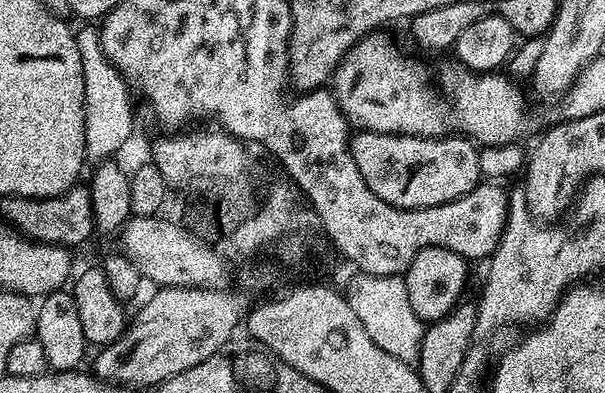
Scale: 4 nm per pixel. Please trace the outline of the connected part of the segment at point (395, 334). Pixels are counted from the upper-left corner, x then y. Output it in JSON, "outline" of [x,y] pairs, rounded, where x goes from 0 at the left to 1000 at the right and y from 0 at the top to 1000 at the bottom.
{"outline":[[[587,692],[575,720],[570,753],[575,758],[585,802],[597,814],[598,827],[612,850],[612,863],[666,921],[683,926],[694,911],[698,863],[704,835],[702,819],[684,802],[678,776],[666,702],[620,702],[615,695]]]}

